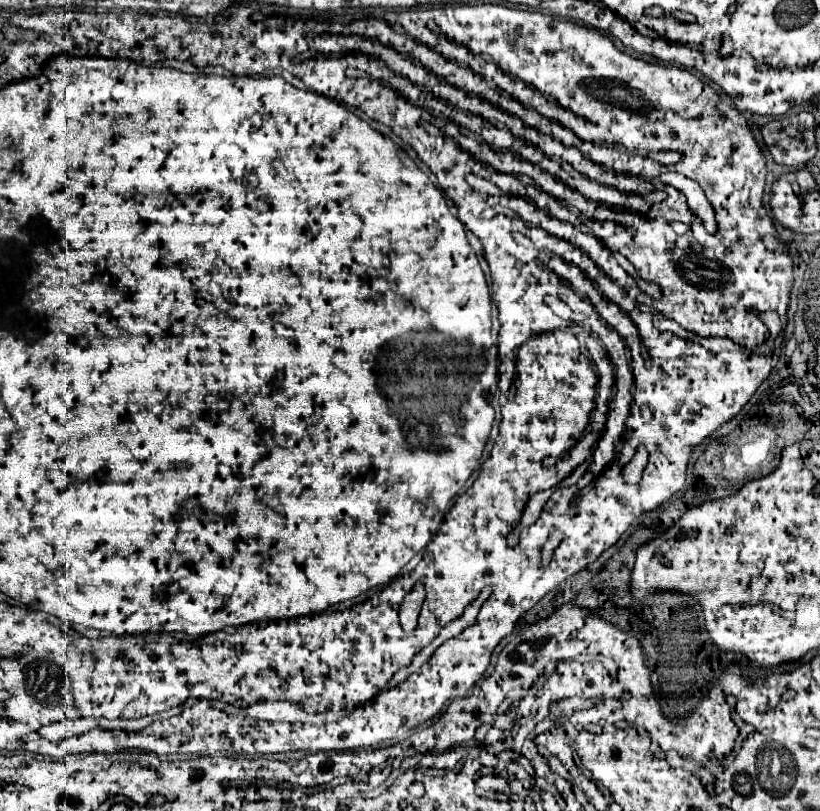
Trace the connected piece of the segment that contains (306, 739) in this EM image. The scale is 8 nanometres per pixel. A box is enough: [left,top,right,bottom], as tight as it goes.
[291,722,321,750]

